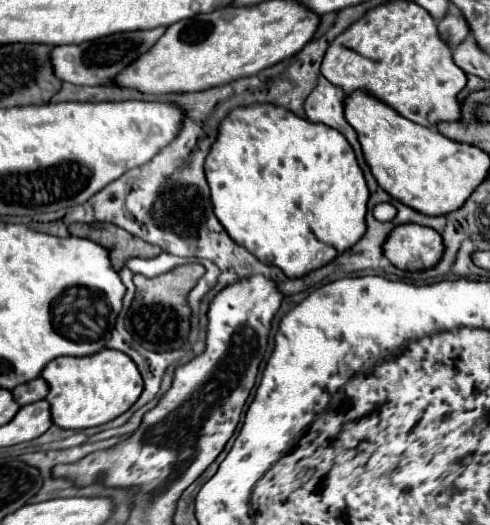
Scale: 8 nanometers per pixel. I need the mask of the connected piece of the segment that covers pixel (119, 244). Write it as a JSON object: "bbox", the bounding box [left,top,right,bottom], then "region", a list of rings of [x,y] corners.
{"bbox":[68,223,162,271],"region":[[[76,223],[76,225],[68,225],[68,233],[86,237],[86,239],[102,245],[108,251],[112,267],[116,271],[120,271],[130,257],[150,259],[162,251],[160,247],[150,245],[150,243],[130,235],[128,231],[122,231],[120,227],[114,227],[108,223],[92,223],[92,225]]]}

